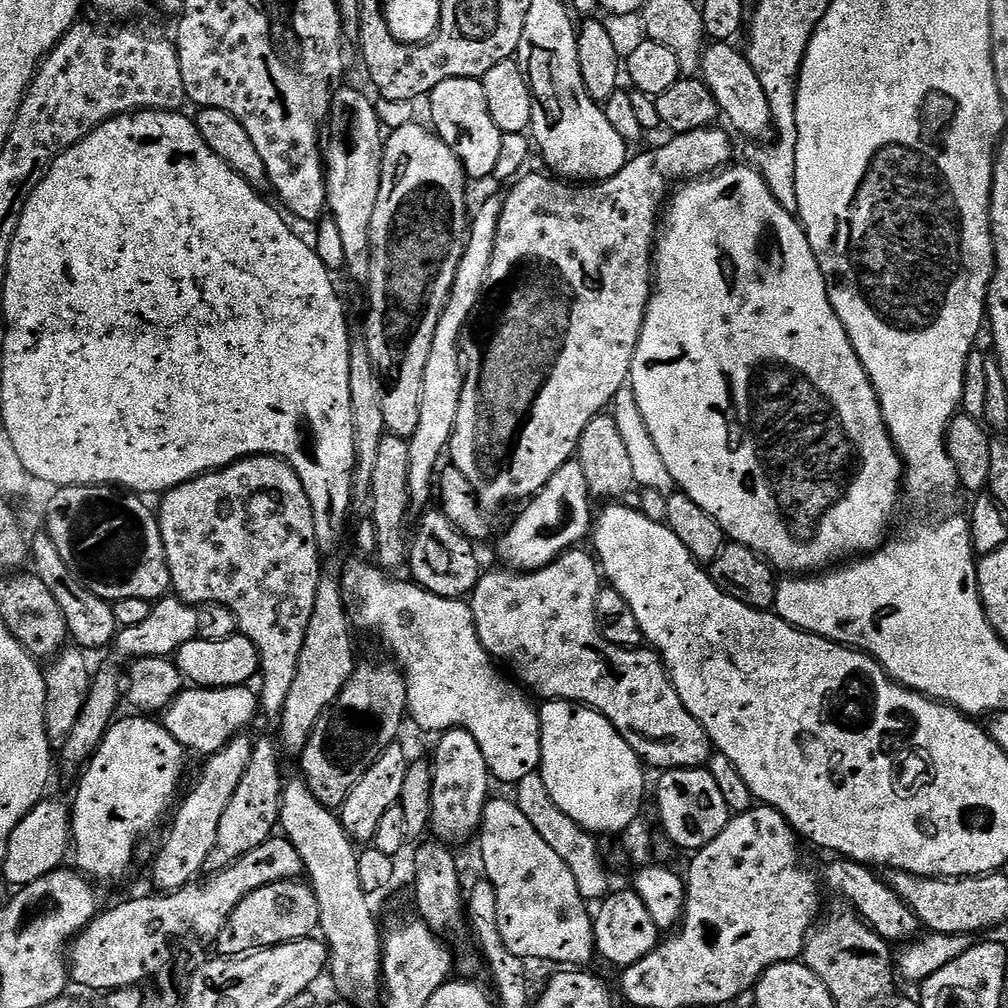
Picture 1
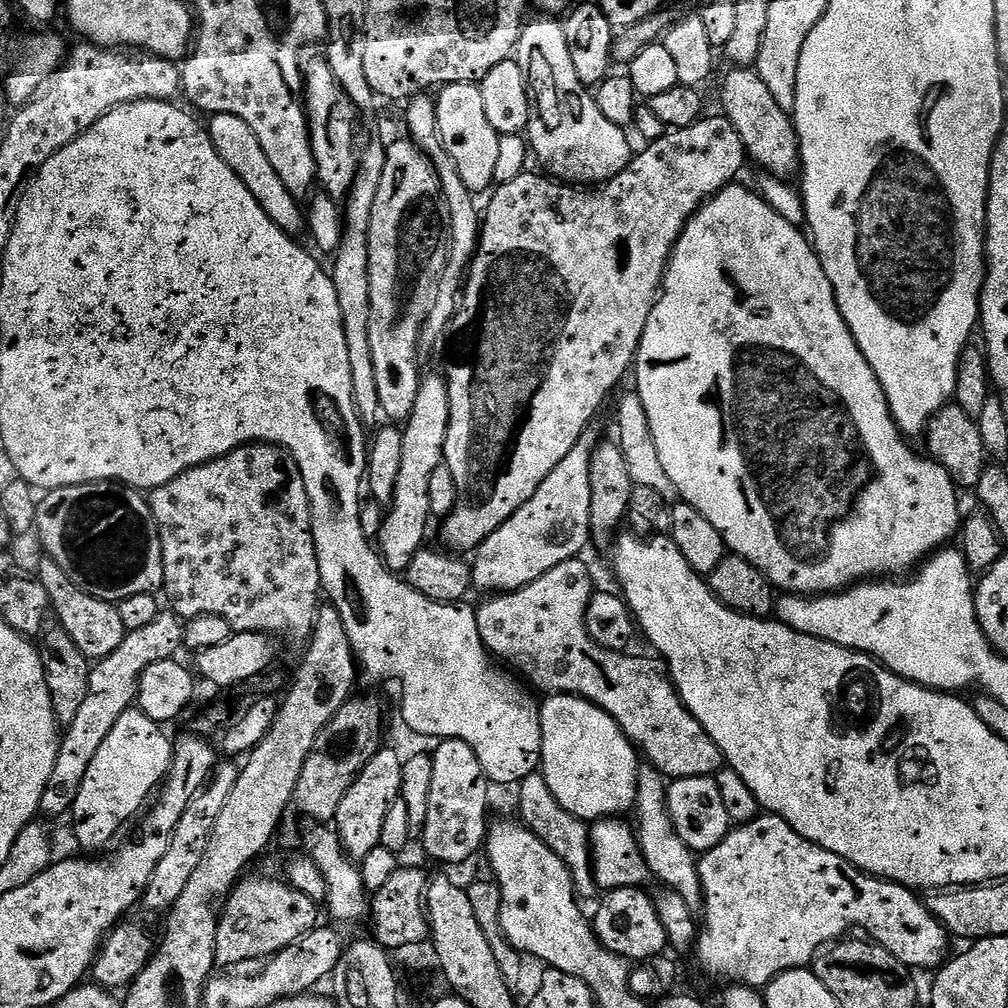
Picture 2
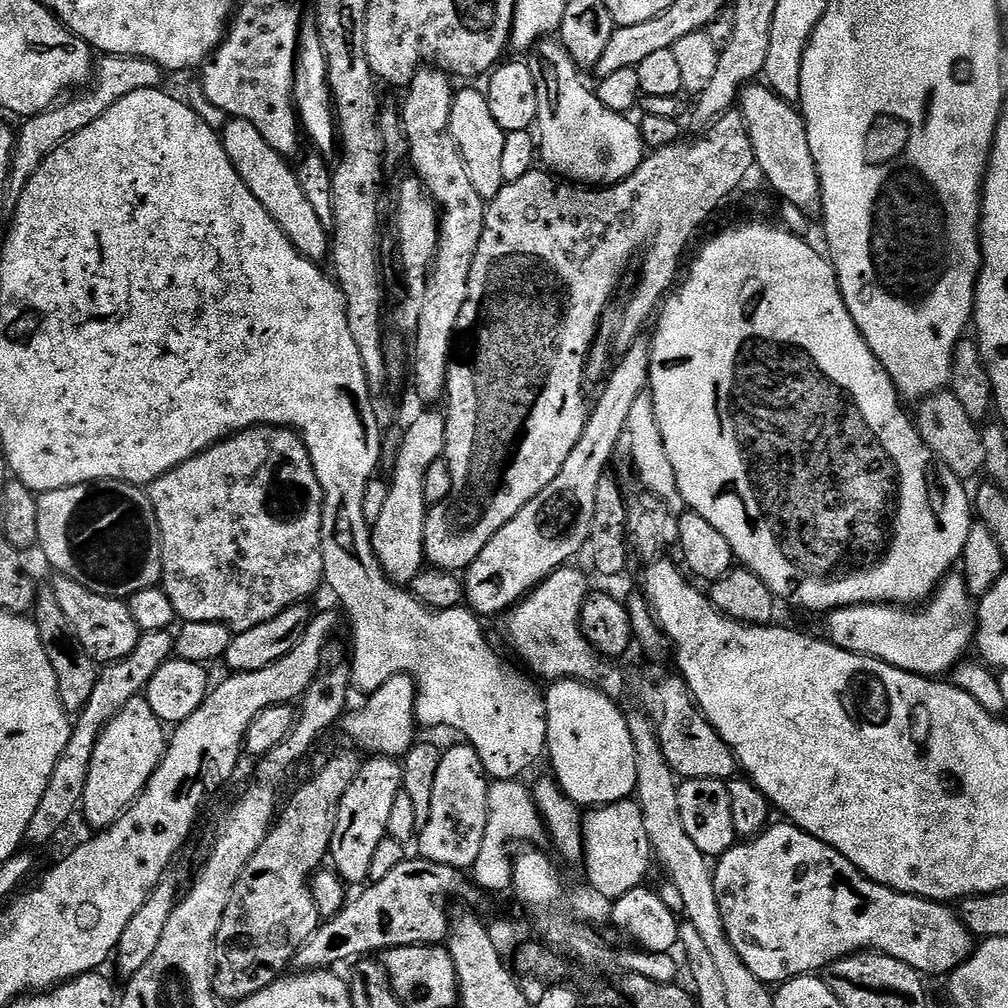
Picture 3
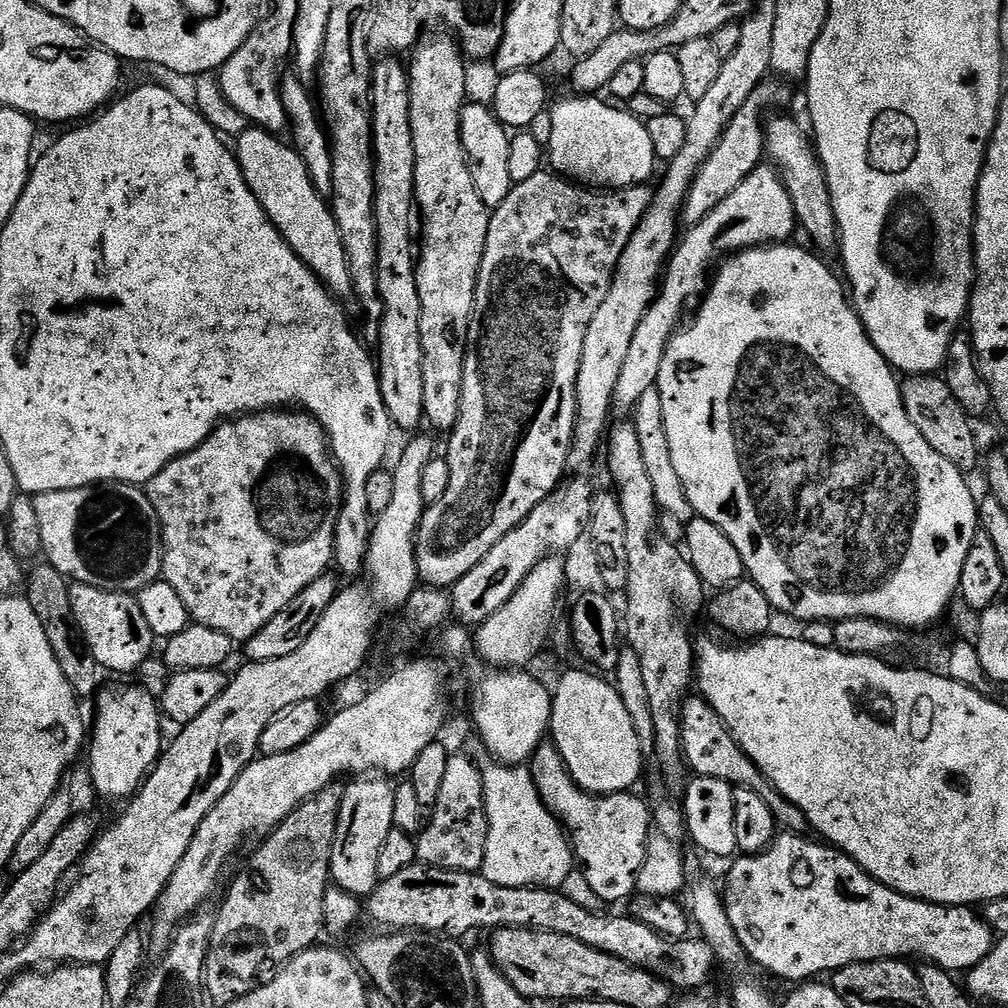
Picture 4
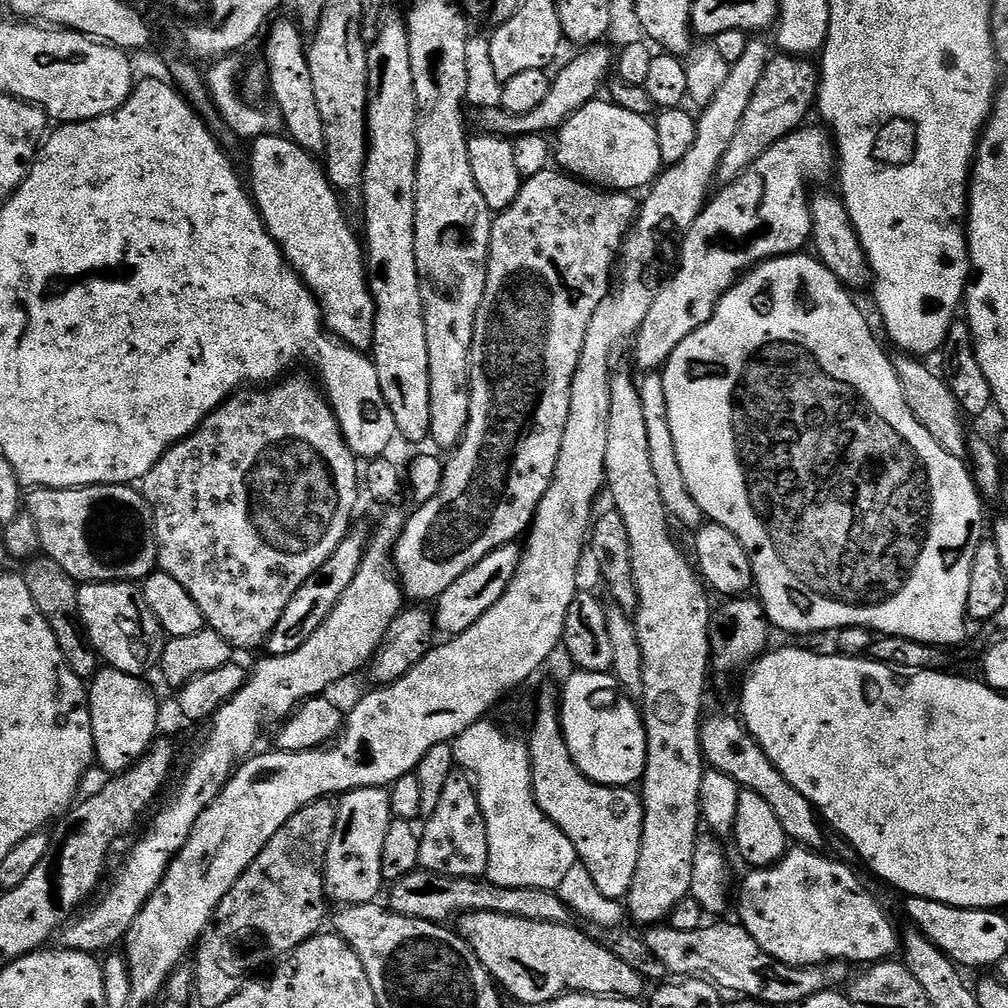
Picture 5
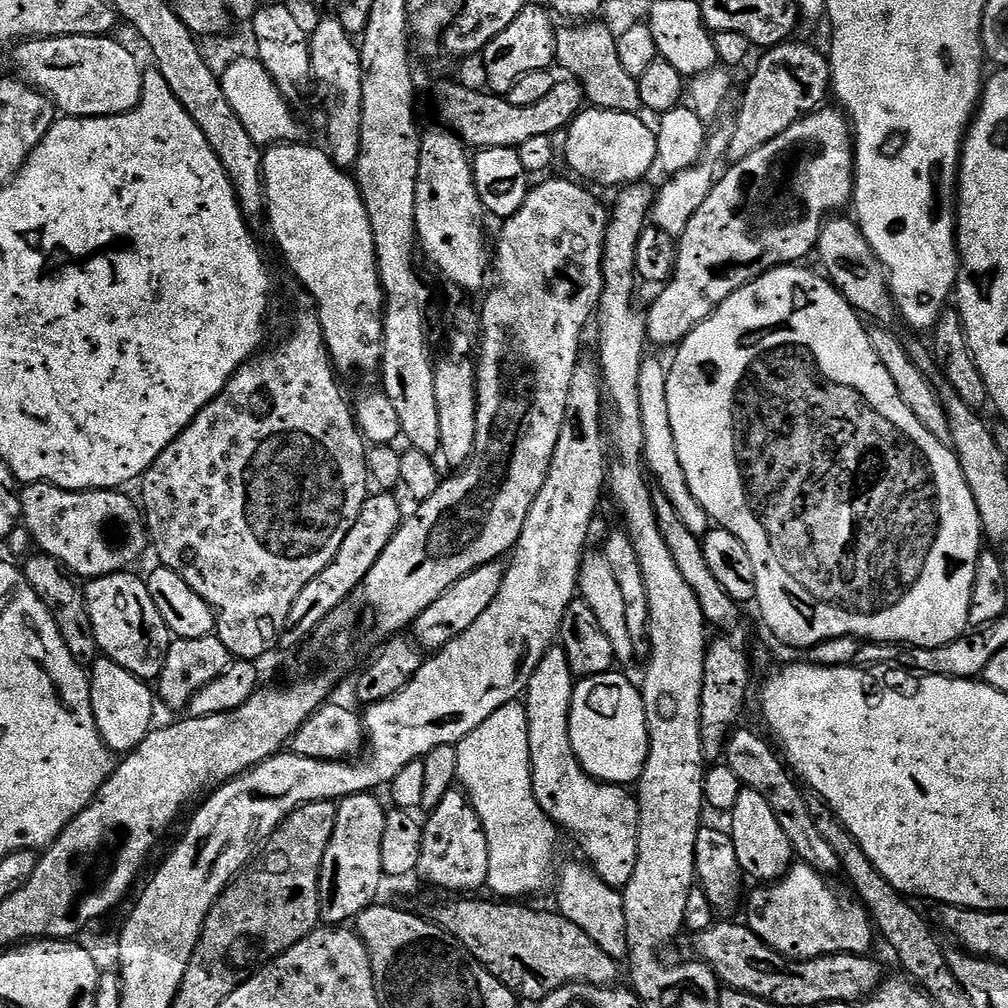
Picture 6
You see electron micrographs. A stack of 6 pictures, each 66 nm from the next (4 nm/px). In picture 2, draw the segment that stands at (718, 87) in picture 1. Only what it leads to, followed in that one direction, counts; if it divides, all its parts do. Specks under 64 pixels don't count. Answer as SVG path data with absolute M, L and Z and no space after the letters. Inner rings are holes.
M736 66L724 76L724 85L720 88L720 100L724 103L723 115L738 130L744 143L744 151L749 157L756 159L756 164L767 175L781 178L792 178L801 171L800 140L796 136L793 117L774 102L774 94L770 94L766 82L755 70L748 66Z

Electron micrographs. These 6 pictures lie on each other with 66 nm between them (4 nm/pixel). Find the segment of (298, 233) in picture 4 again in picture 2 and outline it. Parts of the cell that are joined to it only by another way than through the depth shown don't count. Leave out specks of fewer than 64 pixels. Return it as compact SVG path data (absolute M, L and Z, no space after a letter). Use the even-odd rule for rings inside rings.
M217 112L209 120L212 121L207 121L206 131L218 150L221 164L231 166L234 174L238 174L238 178L246 182L250 194L258 198L258 206L262 206L262 210L270 214L270 218L280 229L289 234L296 234L296 231L302 228L302 208L296 205L299 204L297 197L291 196L286 186L282 186L282 178L278 178L270 158L266 158L266 150L262 150L262 142L258 142L258 134L254 134L254 130L250 130L250 126L242 122L242 118L234 118L234 114Z

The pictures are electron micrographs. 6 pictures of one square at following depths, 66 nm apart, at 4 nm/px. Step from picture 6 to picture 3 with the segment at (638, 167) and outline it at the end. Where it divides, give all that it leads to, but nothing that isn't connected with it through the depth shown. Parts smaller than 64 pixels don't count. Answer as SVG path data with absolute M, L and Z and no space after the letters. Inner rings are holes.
M541 40L533 48L528 65L538 94L536 136L545 167L582 186L611 187L629 177L646 155L639 125L627 115L610 110L582 82L581 71L559 41Z

